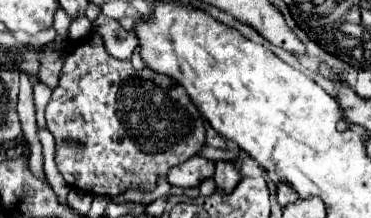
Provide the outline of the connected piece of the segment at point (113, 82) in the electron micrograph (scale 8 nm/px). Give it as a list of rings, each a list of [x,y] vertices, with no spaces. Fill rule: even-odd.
[[[89,32],[87,36],[83,36],[83,40],[79,42],[79,46],[75,46],[67,58],[65,58],[65,64],[63,64],[63,70],[61,70],[61,76],[59,76],[59,86],[53,90],[53,98],[49,100],[47,104],[47,110],[45,110],[45,118],[47,118],[47,128],[51,130],[51,134],[55,136],[55,142],[57,142],[57,156],[55,156],[55,162],[57,162],[57,168],[61,168],[61,176],[65,178],[65,182],[73,188],[79,188],[83,192],[89,192],[89,194],[99,194],[99,196],[109,196],[109,198],[117,198],[121,194],[125,194],[127,190],[141,190],[141,192],[153,192],[157,188],[157,180],[159,178],[167,178],[167,172],[177,166],[177,164],[183,164],[185,160],[189,160],[191,156],[199,154],[199,150],[203,148],[205,144],[205,124],[203,124],[203,118],[199,114],[199,110],[189,104],[189,96],[185,92],[185,88],[181,84],[177,84],[173,78],[165,76],[165,74],[159,74],[151,68],[143,68],[143,70],[135,70],[131,66],[131,62],[121,62],[121,60],[115,60],[111,58],[105,48],[103,48],[103,40],[97,32]],[[63,138],[77,138],[85,148],[81,152],[73,152],[69,146],[63,144]]]

